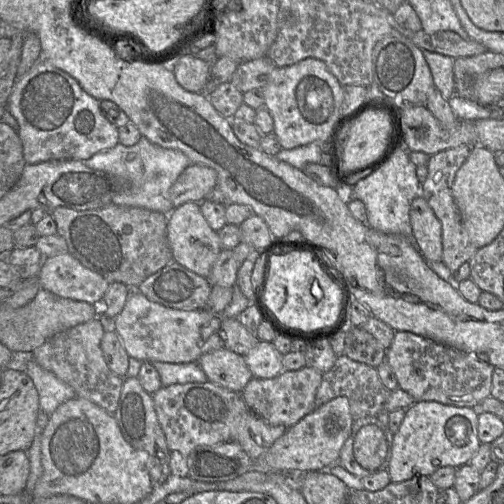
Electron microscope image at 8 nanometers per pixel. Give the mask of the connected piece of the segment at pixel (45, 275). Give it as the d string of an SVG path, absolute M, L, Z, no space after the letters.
M69 253L44 258L37 280L41 289L55 296L95 306L100 305L110 286Z

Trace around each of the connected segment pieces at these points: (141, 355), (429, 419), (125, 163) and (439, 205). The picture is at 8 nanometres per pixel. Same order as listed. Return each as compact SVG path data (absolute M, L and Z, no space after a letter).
M137 291L129 295L122 312L114 319L114 331L130 358L143 362L191 363L213 350L224 348L220 336L224 316L203 309L183 311L148 300Z
M436 401L415 402L406 409L399 429L394 433L387 471L394 483L415 476L430 476L440 467L458 468L467 464L479 447L478 409L445 405Z
M146 137L132 146L117 143L83 161L91 169L106 172L118 180L120 190L113 196L112 204L144 208L169 215L173 208L170 189L179 175L191 165L188 157L179 150L164 148L152 143Z
M459 146L431 155L427 165L427 178L420 187L420 195L434 211L434 214L441 223L443 249L441 262L452 273L458 270L465 262L469 262L478 250L468 236L452 194L452 185L456 172L466 161L470 151L470 146Z

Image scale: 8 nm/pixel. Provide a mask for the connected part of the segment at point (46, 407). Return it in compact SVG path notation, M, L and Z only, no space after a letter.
M31 355L27 356L25 373L32 379L38 391L40 409L48 415L62 403L76 396L72 387L42 368Z

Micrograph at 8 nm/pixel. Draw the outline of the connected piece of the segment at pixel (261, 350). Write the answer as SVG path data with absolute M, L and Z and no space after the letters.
M259 341L245 356L254 378L273 378L283 371L283 355L272 342Z

